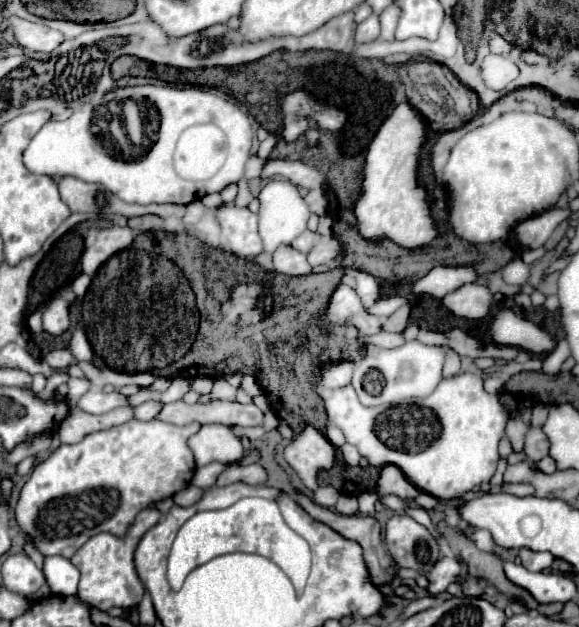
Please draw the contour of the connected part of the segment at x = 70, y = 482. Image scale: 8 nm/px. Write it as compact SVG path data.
M130 419L120 427L96 431L76 445L60 445L46 461L34 467L30 479L22 487L16 505L18 525L34 539L34 545L42 555L62 555L66 559L70 559L76 549L80 549L96 533L108 531L112 535L124 535L128 523L132 523L132 519L142 509L150 507L156 501L172 497L190 483L194 475L194 455L188 449L186 441L198 429L200 423L178 427L158 419Z

